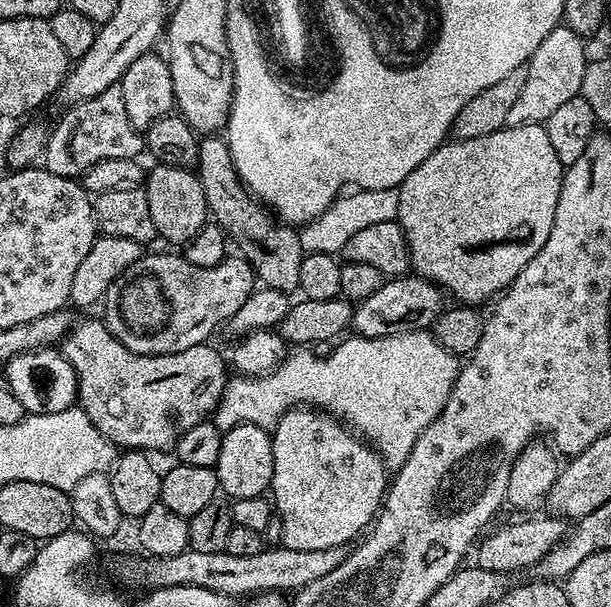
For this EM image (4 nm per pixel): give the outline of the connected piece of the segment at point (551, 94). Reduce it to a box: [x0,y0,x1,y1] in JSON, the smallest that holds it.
[506,26,587,125]

